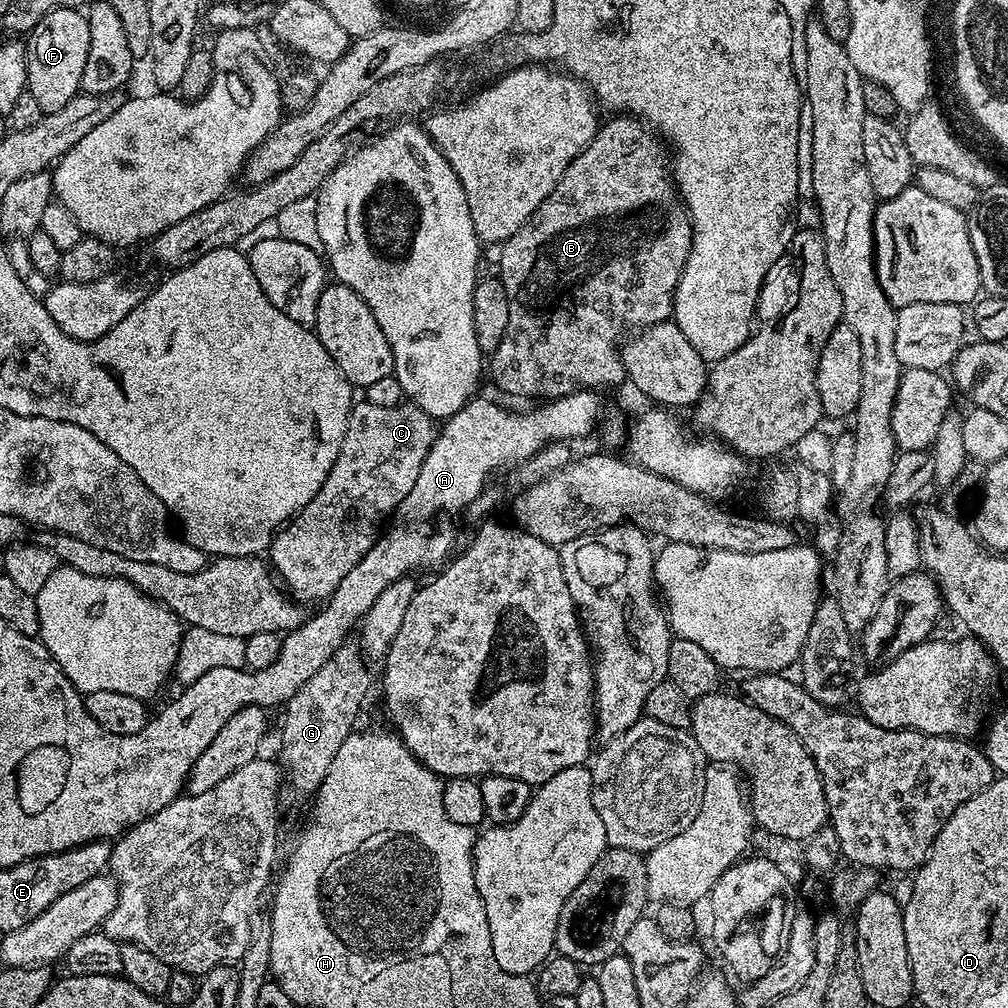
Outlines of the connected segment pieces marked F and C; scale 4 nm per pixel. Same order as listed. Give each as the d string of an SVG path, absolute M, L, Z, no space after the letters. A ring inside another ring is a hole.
M59 8L46 14L32 27L26 40L28 50L28 87L26 91L38 101L44 112L62 110L70 98L81 95L82 69L86 67L86 54L90 54L90 26L87 15L74 8Z
M356 402L352 405L352 413L346 422L346 434L342 438L342 450L338 450L338 458L334 458L334 466L330 466L330 474L326 474L326 482L322 482L322 490L318 490L318 494L314 494L314 498L310 498L310 502L306 502L306 506L300 509L272 539L272 547L268 549L266 556L270 561L270 567L277 577L282 581L283 587L297 601L309 602L308 600L327 601L334 589L342 582L342 578L346 578L346 574L350 574L350 570L354 570L354 566L358 566L358 562L362 562L362 558L367 554L374 545L378 537L381 535L382 529L385 527L386 521L396 511L396 507L402 502L402 498L406 498L406 494L410 494L410 489L414 487L414 482L418 482L418 470L422 470L422 462L426 458L426 454L430 450L434 439L433 417L427 416L426 413L416 404L411 402L401 402L394 406L374 406L367 402Z

